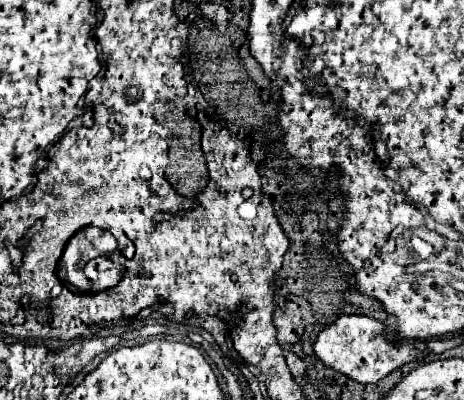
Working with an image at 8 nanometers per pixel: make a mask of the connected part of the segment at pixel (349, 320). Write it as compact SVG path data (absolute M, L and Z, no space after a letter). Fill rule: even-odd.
M339 316L335 322L323 326L319 336L313 344L315 356L329 368L357 380L361 384L375 384L385 378L389 372L401 368L405 362L419 360L423 352L419 350L419 342L405 340L405 342L391 342L385 338L385 328L381 322L367 318L367 316Z

